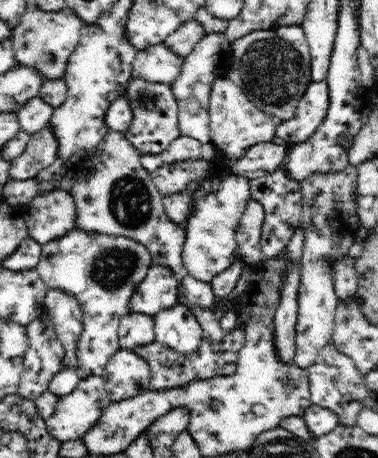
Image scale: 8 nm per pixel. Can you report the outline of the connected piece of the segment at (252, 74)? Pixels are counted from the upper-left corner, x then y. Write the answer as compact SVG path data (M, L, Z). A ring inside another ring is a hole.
M300 25L280 26L276 29L256 30L231 41L230 72L228 77L242 88L246 97L270 117L278 116L281 120L290 120L296 114L296 105L312 83L310 77L310 52L304 30Z

